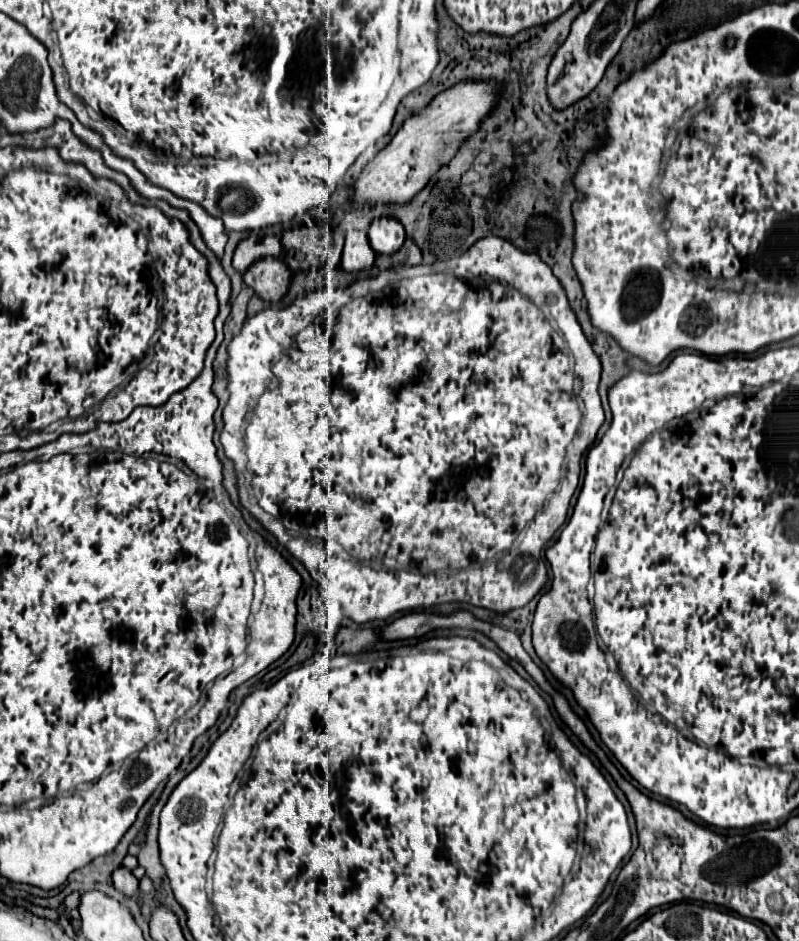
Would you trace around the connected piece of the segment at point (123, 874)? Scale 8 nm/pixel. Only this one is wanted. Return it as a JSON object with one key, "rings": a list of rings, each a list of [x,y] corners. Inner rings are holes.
{"rings":[[[117,866],[111,874],[111,880],[113,880],[113,886],[117,890],[121,890],[123,894],[127,896],[137,896],[139,894],[139,880],[133,876],[131,870],[127,870],[125,866]]]}

